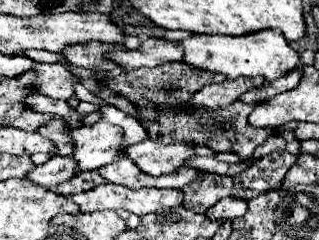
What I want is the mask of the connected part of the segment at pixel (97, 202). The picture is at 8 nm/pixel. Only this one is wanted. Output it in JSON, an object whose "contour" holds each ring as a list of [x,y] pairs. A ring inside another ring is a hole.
{"contour":[[[102,184],[82,194],[70,196],[82,212],[98,212],[98,210],[128,210],[138,216],[150,212],[162,212],[168,208],[182,206],[182,190],[176,188],[144,188],[132,190],[120,184]]]}

